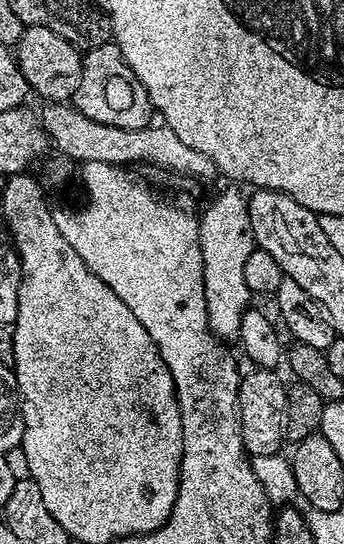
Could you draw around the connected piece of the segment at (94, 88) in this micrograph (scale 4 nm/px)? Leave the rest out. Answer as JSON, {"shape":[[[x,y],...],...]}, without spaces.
{"shape":[[[115,40],[87,50],[83,54],[83,58],[82,80],[78,83],[74,108],[82,115],[86,115],[86,119],[94,119],[94,123],[106,123],[106,127],[149,128],[151,121],[148,120],[154,117],[150,95],[146,91],[146,87],[142,87],[142,83],[138,83],[138,75],[134,75],[134,71],[130,71]]]}

